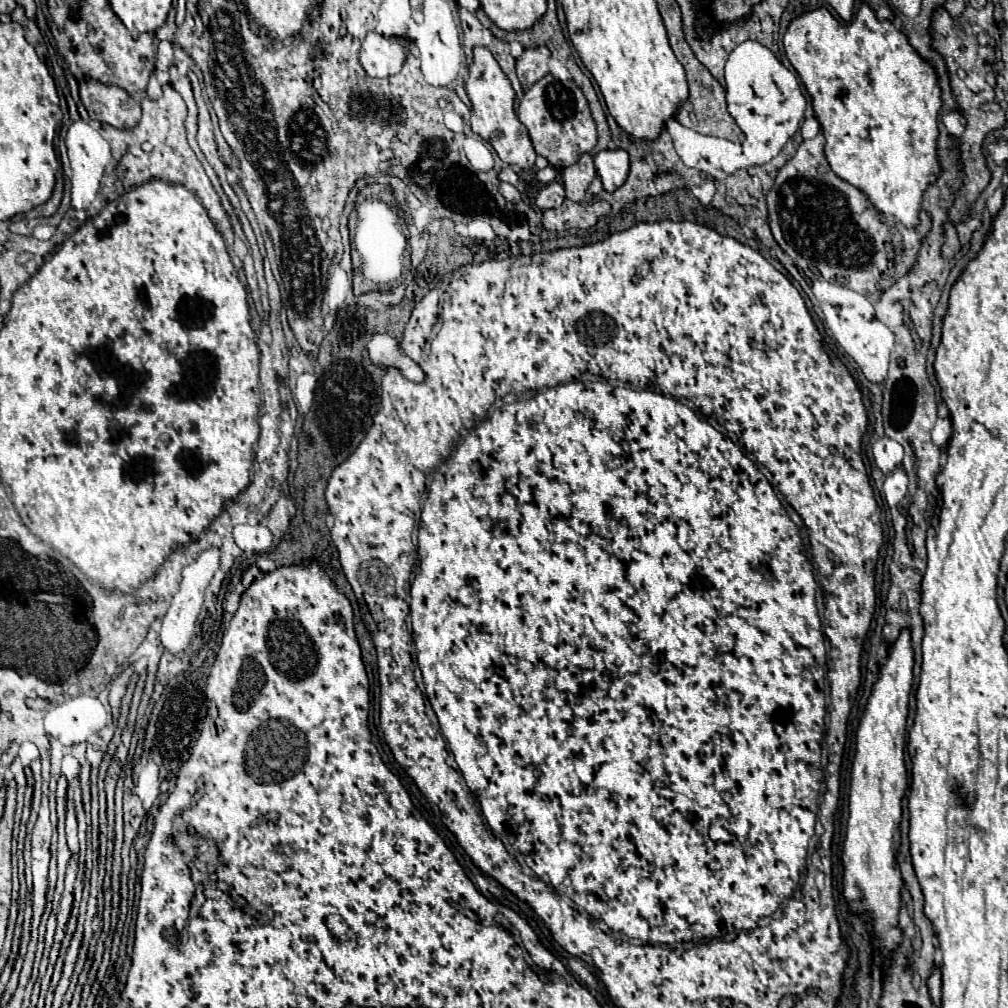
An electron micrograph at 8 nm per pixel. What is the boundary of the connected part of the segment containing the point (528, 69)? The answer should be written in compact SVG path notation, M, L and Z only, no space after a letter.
M544 46L524 50L522 58L516 62L518 80L524 90L528 90L532 84L536 84L540 78L548 74L548 66L546 66L548 58L550 58L550 52Z

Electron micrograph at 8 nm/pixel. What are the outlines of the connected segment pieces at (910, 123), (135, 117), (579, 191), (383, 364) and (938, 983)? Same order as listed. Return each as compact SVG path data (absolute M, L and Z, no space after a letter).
M866 4L848 24L834 18L826 8L794 18L784 34L784 48L812 98L814 116L826 138L824 156L834 174L856 186L882 214L896 218L906 228L916 228L924 192L940 176L936 150L942 90L936 68L916 52L904 32L896 30L888 20L878 20Z
M94 80L80 82L80 100L92 120L114 128L134 128L140 120L140 104L118 86L106 86Z
M582 154L580 160L564 170L560 170L560 180L566 186L566 198L574 202L584 202L586 190L596 176L596 168L590 154Z
M388 334L372 336L368 344L368 356L372 364L380 368L398 368L406 372L412 366L412 360L406 356L406 352L402 352L400 342Z
M938 968L932 970L932 976L930 976L930 980L928 980L928 986L930 986L930 996L932 996L934 1006L940 1006L940 988L942 988L942 980L940 980L940 970L938 970Z

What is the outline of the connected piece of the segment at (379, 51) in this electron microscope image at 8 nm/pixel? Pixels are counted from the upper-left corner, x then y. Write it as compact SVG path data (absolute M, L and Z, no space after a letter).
M370 32L360 48L360 64L364 66L366 74L372 78L396 74L408 56L408 50L402 48L400 42L402 38L384 38Z

